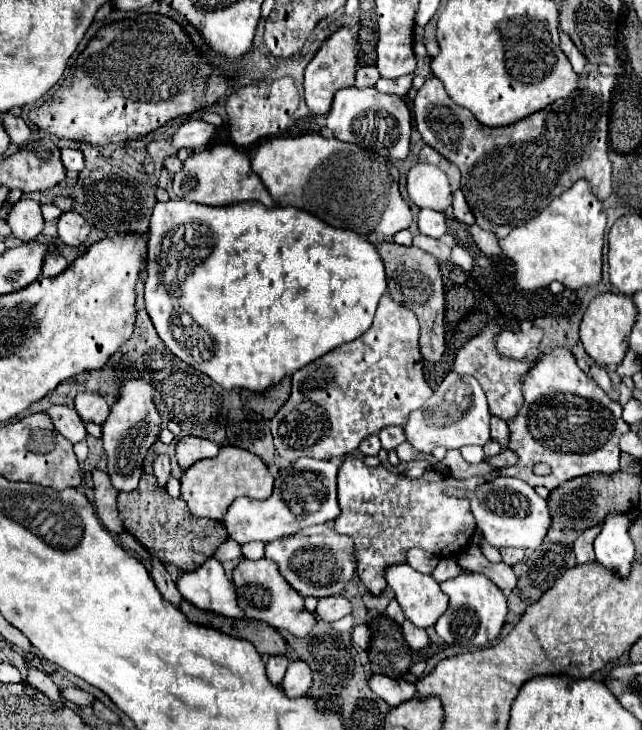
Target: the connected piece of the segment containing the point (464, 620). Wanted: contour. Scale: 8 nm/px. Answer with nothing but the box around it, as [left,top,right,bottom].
[435,571,507,649]

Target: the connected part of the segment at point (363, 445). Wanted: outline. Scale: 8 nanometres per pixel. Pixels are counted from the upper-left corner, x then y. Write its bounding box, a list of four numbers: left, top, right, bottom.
[359,435,381,455]

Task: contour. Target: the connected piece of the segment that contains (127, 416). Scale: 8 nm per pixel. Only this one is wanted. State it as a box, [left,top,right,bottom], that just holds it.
[103,379,161,491]

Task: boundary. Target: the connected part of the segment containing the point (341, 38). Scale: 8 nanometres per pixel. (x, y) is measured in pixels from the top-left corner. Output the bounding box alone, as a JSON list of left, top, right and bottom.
[305,25,357,113]

